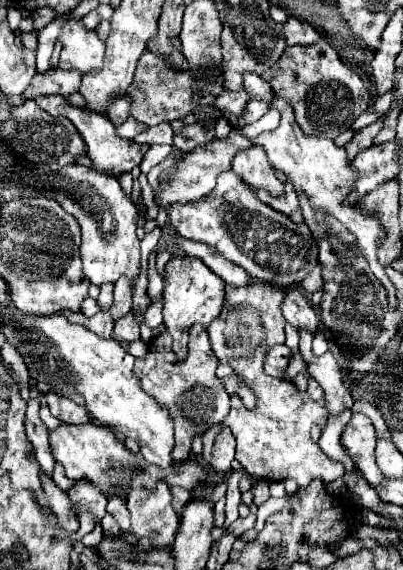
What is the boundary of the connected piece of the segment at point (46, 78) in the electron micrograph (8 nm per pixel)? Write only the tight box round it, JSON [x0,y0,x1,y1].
[21,69,81,99]

